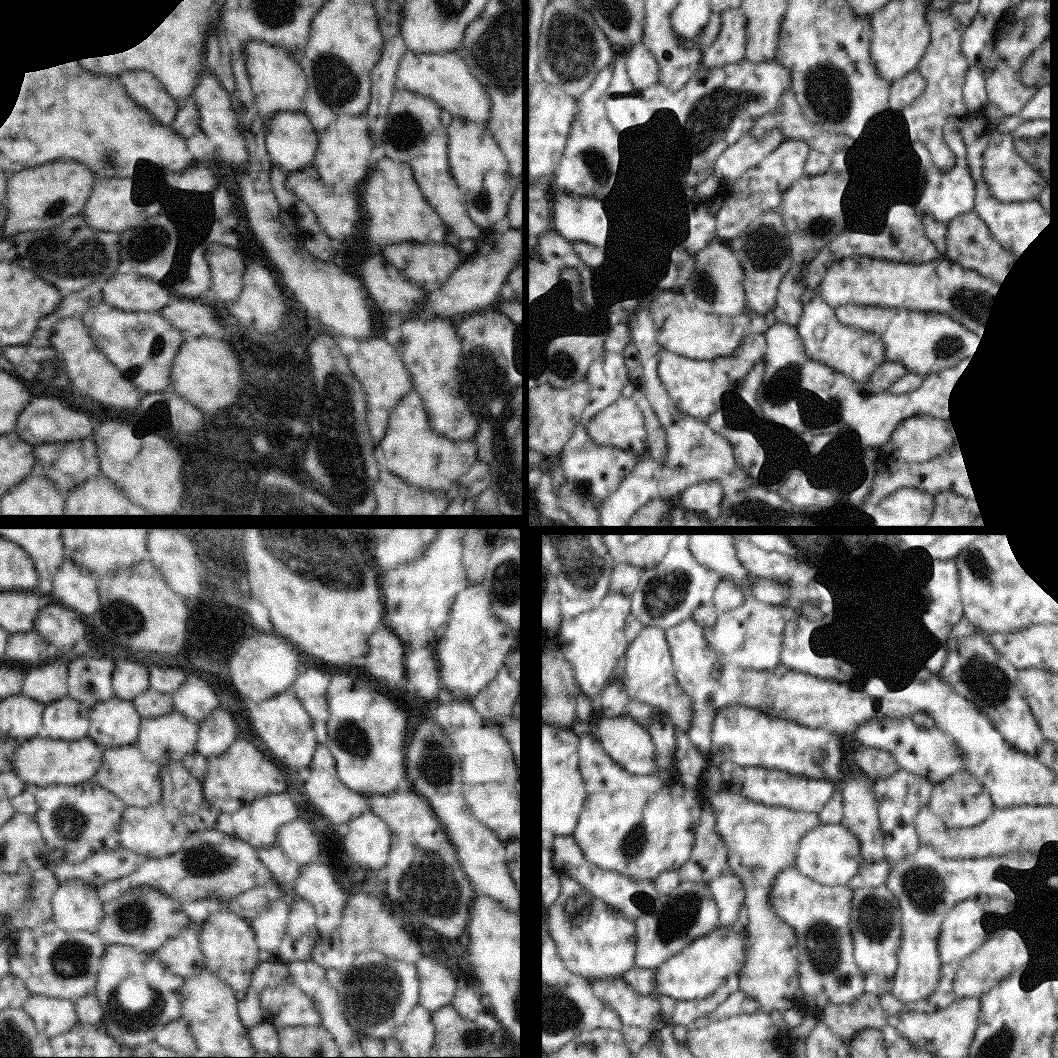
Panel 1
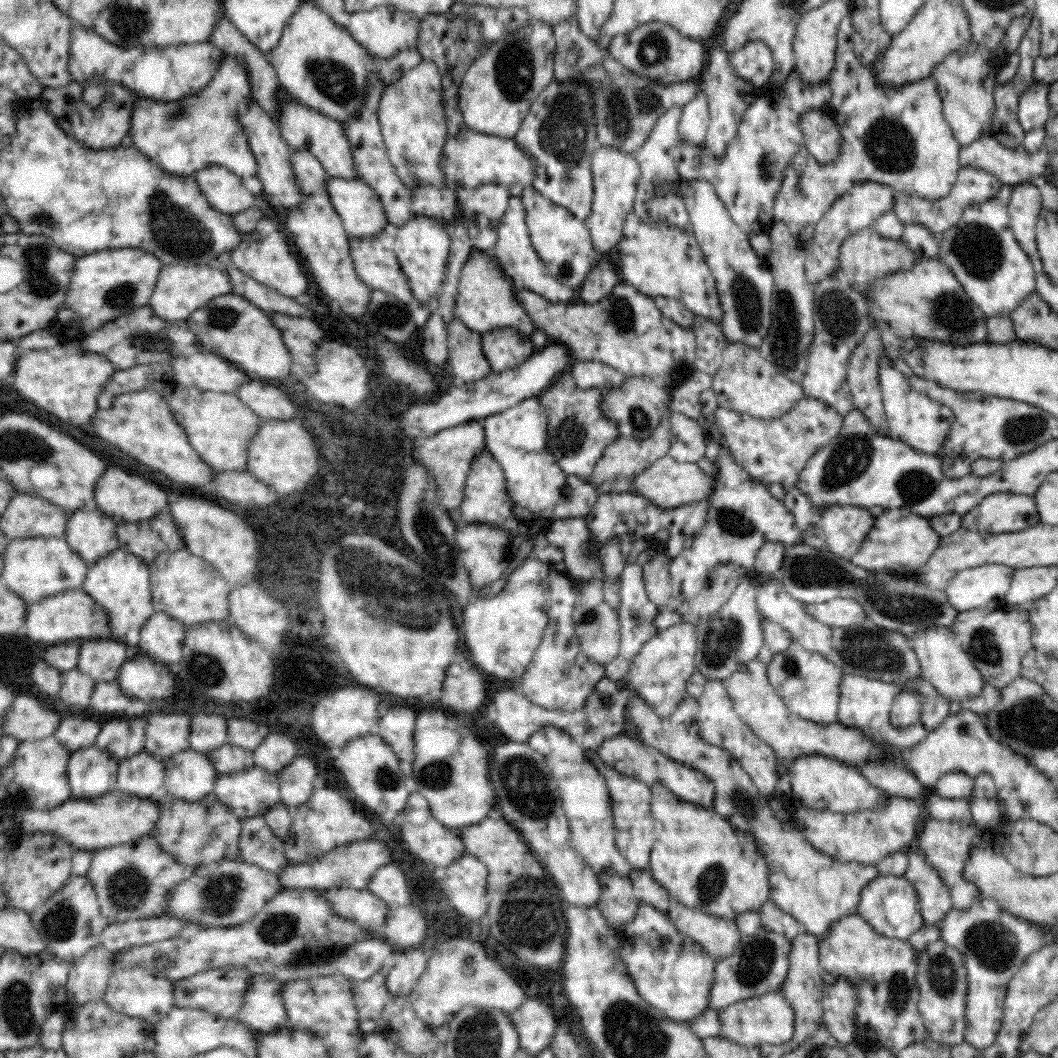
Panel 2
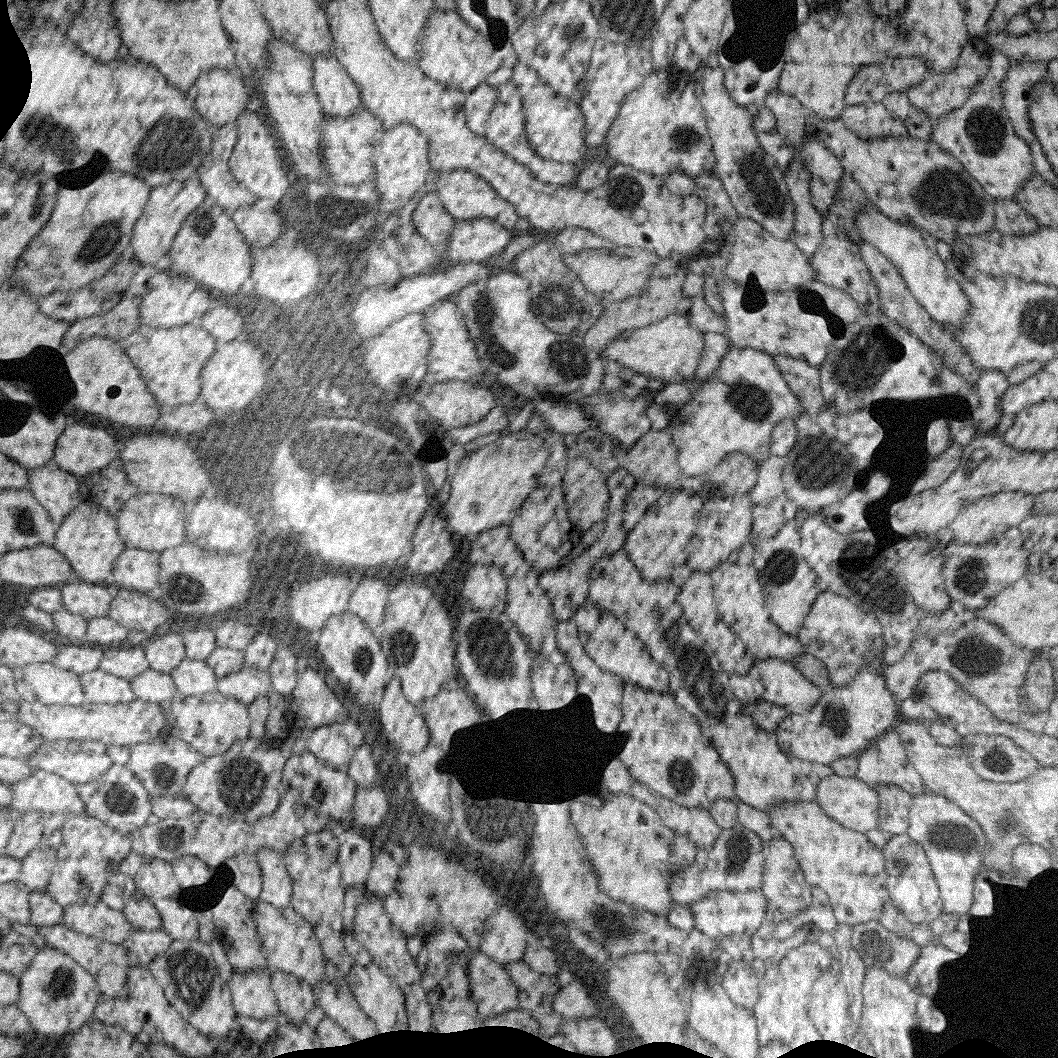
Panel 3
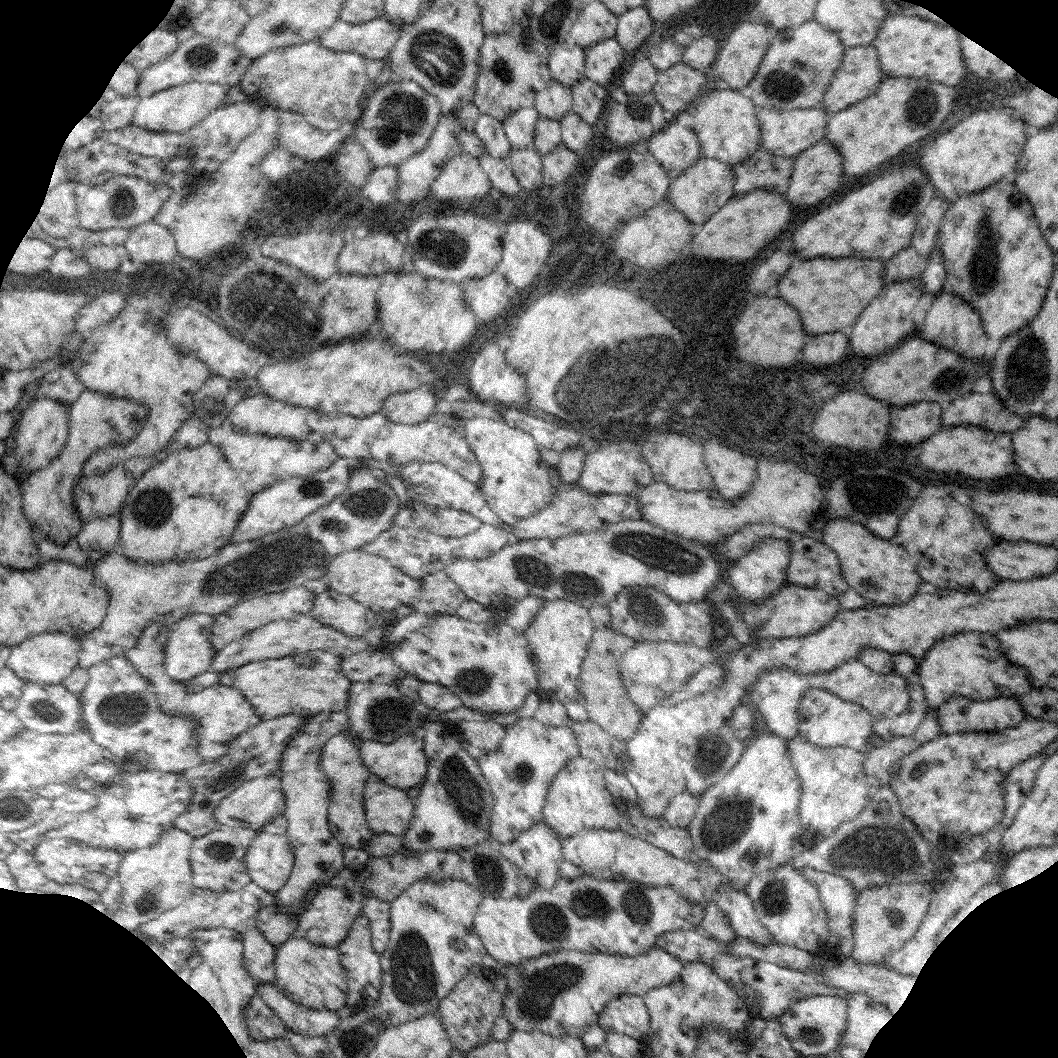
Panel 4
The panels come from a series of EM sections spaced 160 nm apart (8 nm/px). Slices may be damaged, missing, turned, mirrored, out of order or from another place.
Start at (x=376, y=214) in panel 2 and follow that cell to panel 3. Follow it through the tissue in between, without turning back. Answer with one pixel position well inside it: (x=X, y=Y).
(x=340, y=97)

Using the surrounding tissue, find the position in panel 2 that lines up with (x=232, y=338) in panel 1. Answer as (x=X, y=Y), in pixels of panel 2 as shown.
(x=327, y=422)

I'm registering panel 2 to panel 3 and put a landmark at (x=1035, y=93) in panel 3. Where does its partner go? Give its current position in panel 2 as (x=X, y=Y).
(x=1030, y=214)

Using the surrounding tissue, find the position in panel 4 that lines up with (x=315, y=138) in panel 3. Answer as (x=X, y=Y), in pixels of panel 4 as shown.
(x=955, y=523)

